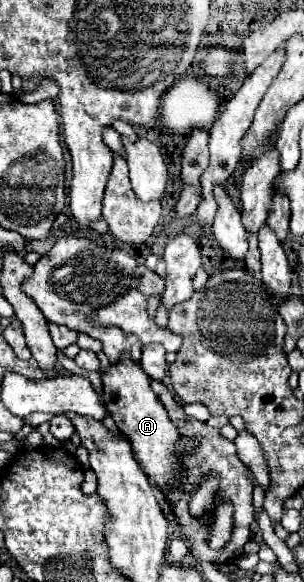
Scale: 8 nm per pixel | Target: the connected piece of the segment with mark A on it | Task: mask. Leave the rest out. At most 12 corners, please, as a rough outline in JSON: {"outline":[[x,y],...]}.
{"outline":[[129,354],[101,374],[103,400],[159,486],[197,442],[179,436]]}

